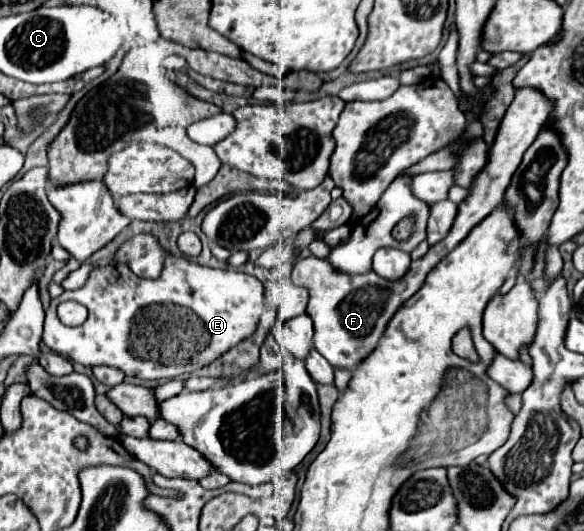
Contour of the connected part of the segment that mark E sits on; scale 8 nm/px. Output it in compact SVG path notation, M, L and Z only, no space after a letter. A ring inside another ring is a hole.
M167 252L163 262L161 276L155 280L135 276L127 264L111 260L109 264L91 270L87 282L73 292L63 292L59 298L51 300L51 306L45 312L47 326L43 328L43 342L57 354L85 364L97 366L107 364L123 370L127 376L137 376L141 380L171 380L181 374L191 374L193 370L207 366L209 362L217 360L225 350L237 346L257 330L259 316L263 312L263 284L245 272L227 268L209 268L187 260L185 256L175 256ZM63 300L75 300L89 310L87 320L81 326L65 326L57 318L57 304ZM175 308L177 308L177 342L175 342ZM135 316L143 316L143 334L137 332L137 342L133 342L133 322Z

